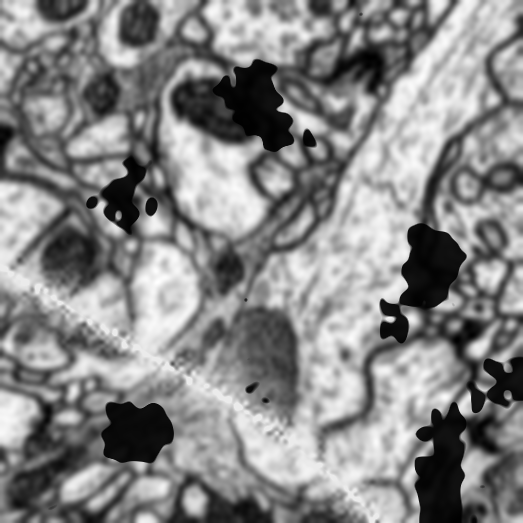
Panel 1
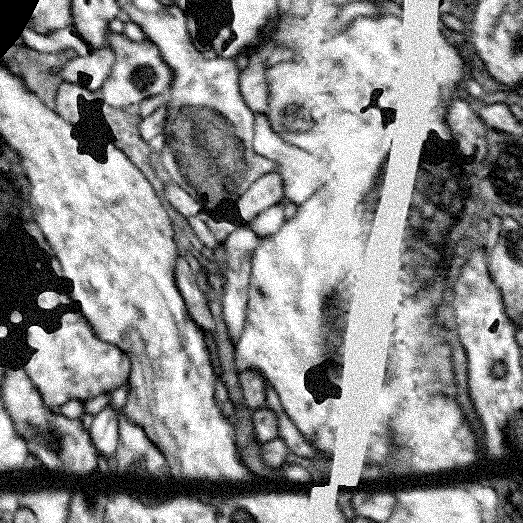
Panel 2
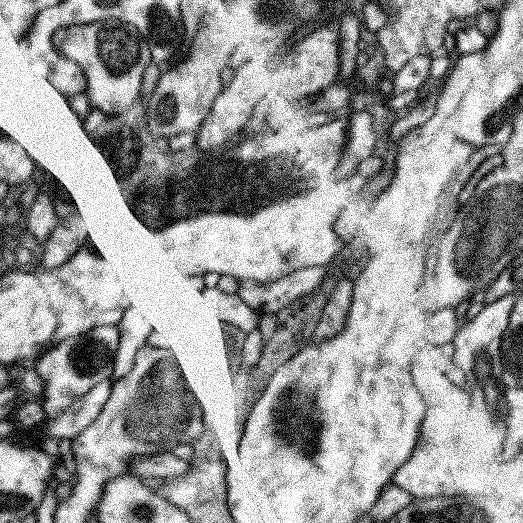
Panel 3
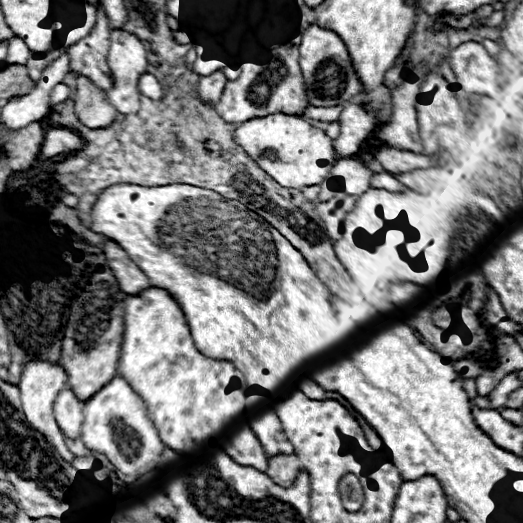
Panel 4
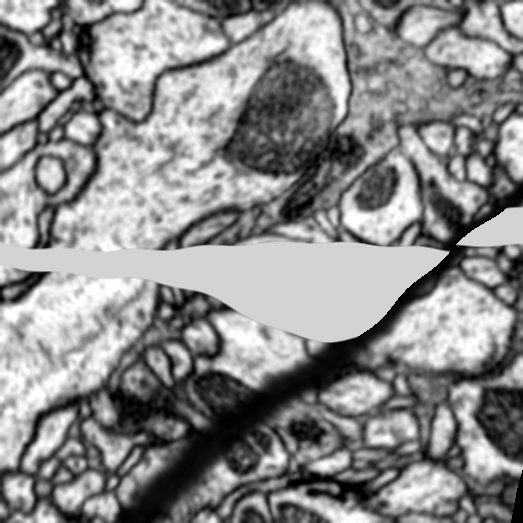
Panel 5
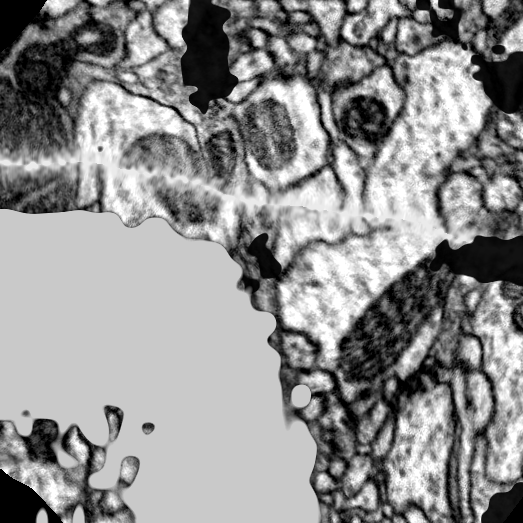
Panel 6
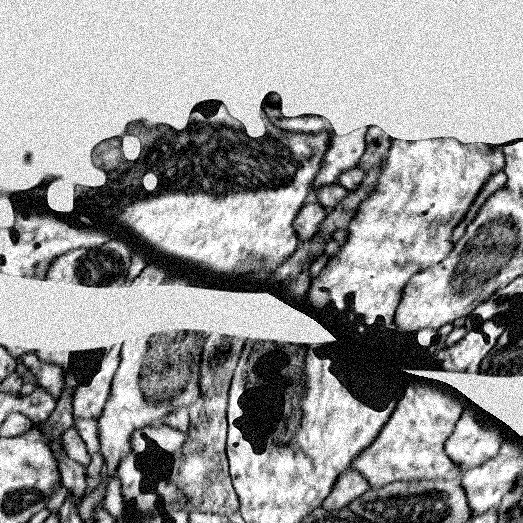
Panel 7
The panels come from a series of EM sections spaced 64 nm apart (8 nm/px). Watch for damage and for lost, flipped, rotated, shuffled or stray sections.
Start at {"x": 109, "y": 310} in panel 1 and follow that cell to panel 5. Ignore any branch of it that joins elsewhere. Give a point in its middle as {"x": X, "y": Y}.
{"x": 447, "y": 205}

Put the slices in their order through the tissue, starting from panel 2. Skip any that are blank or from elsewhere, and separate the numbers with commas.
2, 3, 7, 6, 5, 4, 1

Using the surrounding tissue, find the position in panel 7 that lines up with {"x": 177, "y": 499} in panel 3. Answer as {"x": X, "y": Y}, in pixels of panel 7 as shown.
{"x": 189, "y": 477}

